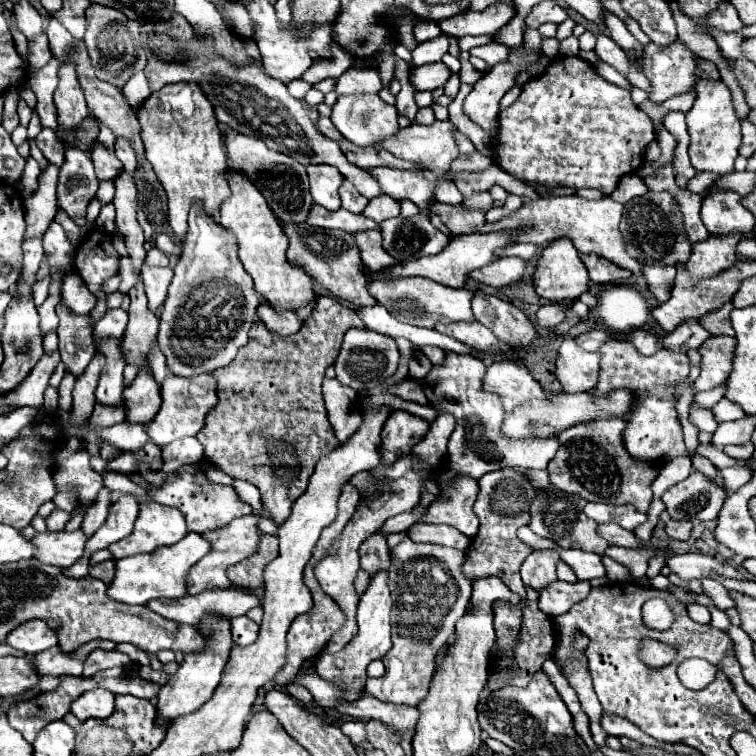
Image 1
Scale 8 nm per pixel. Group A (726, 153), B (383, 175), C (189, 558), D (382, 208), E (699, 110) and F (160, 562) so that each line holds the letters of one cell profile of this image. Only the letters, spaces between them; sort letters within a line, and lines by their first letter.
A E
B
C F
D

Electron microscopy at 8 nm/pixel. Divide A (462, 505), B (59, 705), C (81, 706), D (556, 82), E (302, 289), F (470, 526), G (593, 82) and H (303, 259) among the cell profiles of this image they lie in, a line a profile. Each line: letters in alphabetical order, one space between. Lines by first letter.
A F
B
C
D G
E
H

